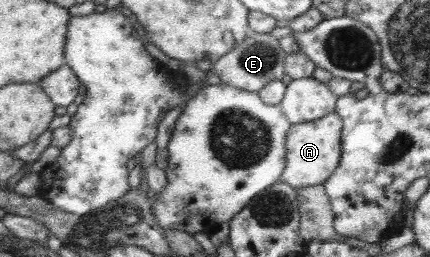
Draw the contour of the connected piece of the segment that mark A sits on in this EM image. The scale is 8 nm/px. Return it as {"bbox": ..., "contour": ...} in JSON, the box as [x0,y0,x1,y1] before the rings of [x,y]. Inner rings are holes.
{"bbox":[280,112,343,189],"contour":[[[333,112],[312,122],[292,124],[287,134],[285,168],[280,180],[294,189],[323,184],[338,167],[341,158],[343,120]]]}

